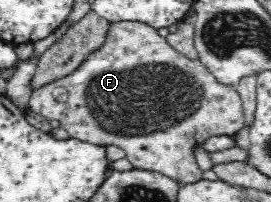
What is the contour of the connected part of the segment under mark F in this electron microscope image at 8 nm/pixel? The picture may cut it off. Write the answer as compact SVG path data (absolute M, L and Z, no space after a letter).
M137 22L110 23L109 28L107 28L107 34L105 34L105 42L99 48L91 51L91 54L87 54L85 60L71 74L63 75L57 78L57 80L49 82L49 84L44 84L39 88L33 89L31 96L29 96L28 106L29 110L41 114L41 116L45 116L47 119L58 120L60 128L65 129L69 133L70 138L105 147L119 147L127 153L126 158L133 165L133 169L156 171L177 182L185 182L185 184L193 184L195 181L202 180L202 171L193 157L193 150L195 148L202 147L214 138L227 137L229 134L237 133L246 124L242 100L234 86L221 84L199 59L187 58L185 55L177 52L166 41L165 37L160 36L156 28Z

